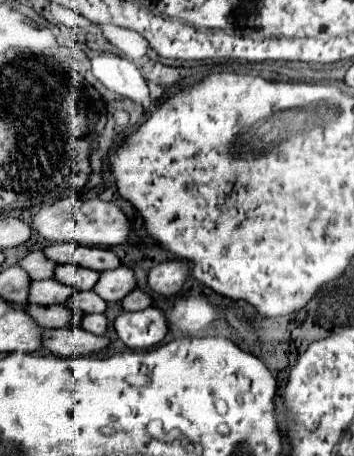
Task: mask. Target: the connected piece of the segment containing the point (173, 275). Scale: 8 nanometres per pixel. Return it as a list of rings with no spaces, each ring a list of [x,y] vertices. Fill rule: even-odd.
[[[164,261],[148,271],[146,285],[152,293],[158,293],[162,297],[174,297],[184,281],[186,281],[188,265],[184,261]]]

